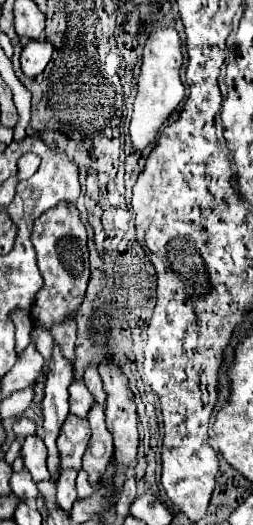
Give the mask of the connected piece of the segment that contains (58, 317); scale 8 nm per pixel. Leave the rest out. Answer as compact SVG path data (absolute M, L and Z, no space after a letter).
M57 203L47 209L41 217L37 217L31 235L37 265L43 275L43 287L35 295L35 303L31 307L31 321L35 327L53 327L55 323L63 323L71 313L75 313L85 297L89 283L89 249L87 249L87 233L85 225L79 219L77 207L71 203Z

